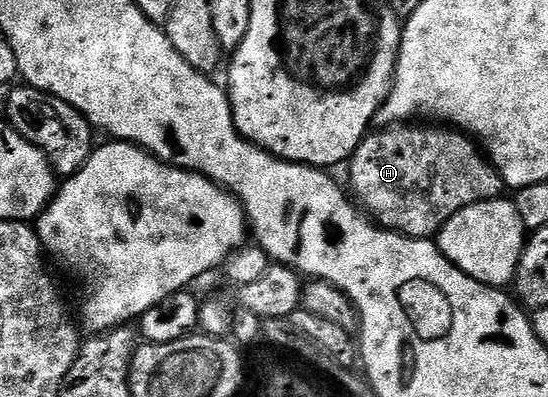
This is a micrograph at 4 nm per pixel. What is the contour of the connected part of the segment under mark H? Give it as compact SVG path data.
M400 123L368 132L363 142L355 148L349 162L352 189L350 192L353 197L355 192L354 200L362 206L366 216L376 226L399 233L402 237L431 239L445 223L449 223L449 219L453 219L453 215L457 215L457 211L478 201L502 198L505 186L503 176L497 172L494 165L481 152L480 146L468 134L451 127L418 129L417 126L415 123Z

